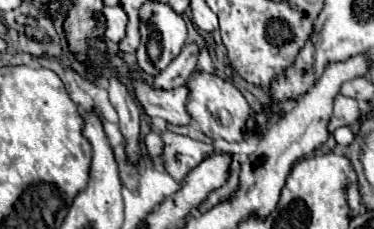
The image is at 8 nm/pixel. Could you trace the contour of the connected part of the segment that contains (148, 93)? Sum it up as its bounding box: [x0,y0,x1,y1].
[132,71,192,125]

